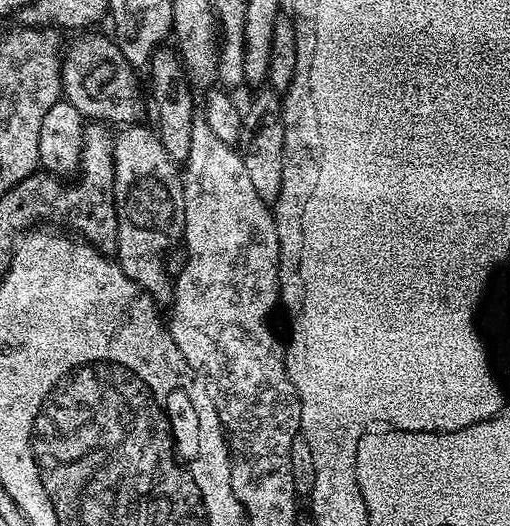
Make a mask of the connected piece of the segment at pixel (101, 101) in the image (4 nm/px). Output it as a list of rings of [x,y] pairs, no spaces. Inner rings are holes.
[[[84,31],[62,53],[62,91],[65,100],[79,109],[83,118],[110,125],[133,126],[143,122],[144,99],[136,81],[137,72],[124,57],[117,42],[109,36]]]

